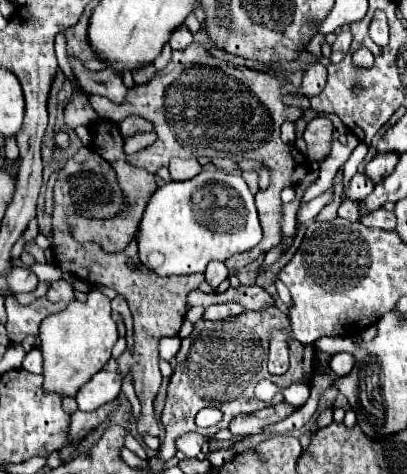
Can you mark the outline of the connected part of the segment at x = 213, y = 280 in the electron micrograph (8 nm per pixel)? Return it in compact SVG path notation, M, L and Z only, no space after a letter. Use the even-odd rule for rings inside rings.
M211 261L211 263L207 265L205 281L207 281L213 289L217 289L219 283L225 281L227 277L229 277L229 269L225 267L225 263L221 263L221 261Z

